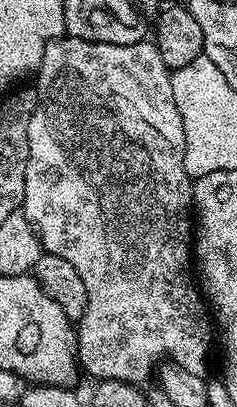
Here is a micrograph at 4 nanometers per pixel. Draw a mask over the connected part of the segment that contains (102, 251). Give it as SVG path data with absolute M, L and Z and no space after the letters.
M62 37L60 39L53 39L47 45L47 49L43 53L43 61L35 72L35 80L36 79L37 92L35 92L35 98L37 100L37 108L34 109L33 116L29 119L29 128L27 129L29 160L27 161L27 173L25 174L25 201L23 210L25 216L31 221L33 228L36 229L42 248L44 248L48 254L54 255L55 257L63 257L63 261L71 261L71 265L75 265L75 269L79 273L79 278L83 280L83 285L87 285L87 309L83 313L83 317L76 324L77 362L80 370L84 372L84 374L86 371L87 374L94 375L94 380L97 381L110 379L111 381L127 381L128 383L145 385L145 382L147 382L152 375L154 378L159 364L162 361L170 359L172 362L179 364L183 369L187 369L196 375L204 376L206 374L205 366L209 363L209 342L211 342L212 339L214 342L215 339L215 327L211 322L210 308L207 306L206 300L203 298L202 292L195 282L195 271L191 266L191 244L195 239L195 223L191 218L191 212L193 211L193 179L187 173L183 161L183 155L185 153L183 117L179 117L179 109L175 105L175 97L171 93L171 68L163 61L163 57L159 57L159 49L157 48L156 42L153 41L142 41L132 43L131 45L111 45L110 43L92 43L91 41L83 41L82 39Z

